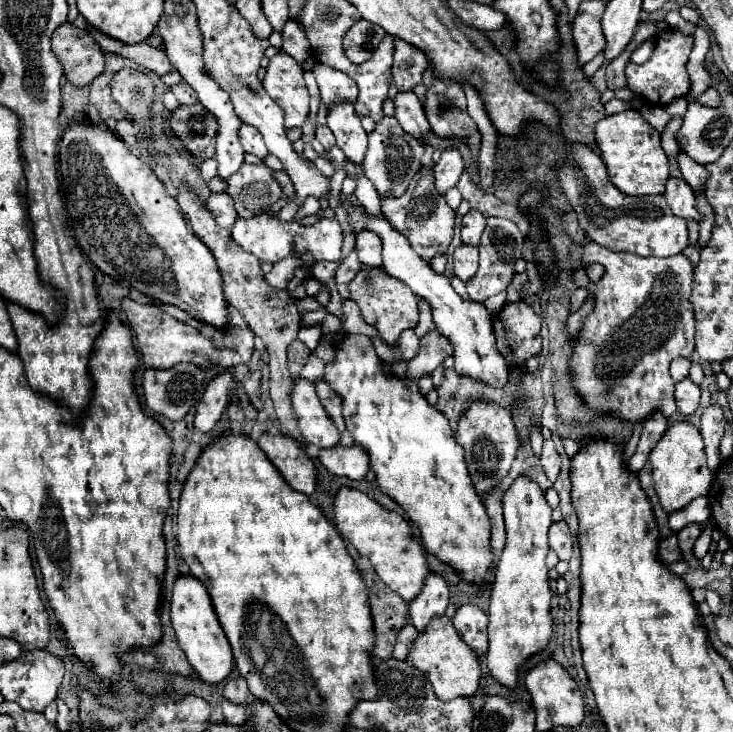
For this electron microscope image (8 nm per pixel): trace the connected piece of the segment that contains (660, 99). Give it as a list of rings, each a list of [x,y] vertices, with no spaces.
[[[663,30],[657,36],[657,50],[653,52],[653,58],[644,64],[627,63],[625,76],[627,76],[627,86],[635,94],[641,94],[647,102],[661,106],[671,102],[673,98],[687,96],[689,92],[689,74],[685,70],[685,64],[689,60],[689,54],[693,50],[693,36],[685,36],[679,30]]]

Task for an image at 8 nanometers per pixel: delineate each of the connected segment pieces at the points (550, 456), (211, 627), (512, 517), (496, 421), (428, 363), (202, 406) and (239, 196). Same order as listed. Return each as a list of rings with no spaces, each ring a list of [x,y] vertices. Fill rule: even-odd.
[[[545,440],[543,442],[543,454],[541,454],[541,464],[543,464],[543,470],[547,474],[547,478],[551,482],[555,482],[557,474],[559,474],[559,454],[557,454],[557,448],[555,448],[555,442],[553,440]]]
[[[191,574],[175,578],[173,596],[171,596],[171,624],[177,636],[177,644],[185,652],[197,676],[209,684],[217,684],[225,680],[233,668],[231,646],[229,640],[225,638],[225,632],[221,630],[221,624],[217,622],[209,592]]]
[[[517,476],[503,496],[507,544],[495,566],[495,582],[491,586],[489,608],[489,652],[487,662],[491,674],[505,686],[517,684],[517,668],[535,652],[543,650],[551,638],[545,556],[549,552],[547,532],[551,526],[551,506],[543,490],[529,476]]]
[[[475,400],[469,410],[465,410],[459,418],[459,428],[455,432],[457,444],[463,446],[465,450],[465,462],[475,486],[475,492],[479,496],[489,494],[491,490],[501,486],[501,480],[511,468],[511,462],[515,458],[519,438],[517,438],[517,428],[513,424],[511,412],[505,410],[499,404],[485,402],[485,400]]]
[[[437,328],[429,330],[429,334],[421,336],[419,342],[421,342],[419,354],[413,360],[409,360],[409,368],[407,368],[409,380],[419,380],[419,376],[431,374],[437,366],[443,364],[443,360],[447,356],[455,354],[451,340],[447,336],[443,336]]]
[[[221,372],[207,382],[203,398],[197,404],[195,428],[199,428],[201,432],[209,432],[215,426],[221,412],[229,406],[229,388],[233,382],[235,378],[231,372]]]
[[[243,164],[231,178],[227,194],[235,202],[235,210],[241,218],[253,218],[269,212],[269,208],[281,198],[281,186],[271,178],[271,168],[265,164]]]

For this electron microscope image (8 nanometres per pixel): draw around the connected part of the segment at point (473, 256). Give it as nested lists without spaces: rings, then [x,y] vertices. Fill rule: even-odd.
[[[459,244],[453,252],[453,272],[465,282],[477,272],[479,266],[479,248],[469,244]]]

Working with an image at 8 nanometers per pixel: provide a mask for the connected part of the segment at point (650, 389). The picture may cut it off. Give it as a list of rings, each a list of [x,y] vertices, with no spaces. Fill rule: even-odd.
[[[589,242],[585,246],[585,254],[583,254],[583,262],[585,264],[593,264],[593,262],[599,262],[605,266],[605,274],[603,278],[597,282],[597,284],[591,284],[587,274],[585,274],[585,268],[577,268],[575,272],[575,282],[577,286],[585,286],[589,290],[589,294],[595,294],[597,302],[595,302],[595,310],[585,318],[583,322],[583,328],[579,332],[579,338],[577,338],[577,346],[575,346],[575,354],[571,358],[571,372],[575,376],[573,380],[573,386],[575,390],[581,394],[581,398],[585,398],[585,402],[591,406],[591,408],[597,408],[597,410],[611,410],[611,412],[619,412],[621,418],[629,420],[629,422],[637,422],[639,418],[647,418],[651,412],[655,410],[661,410],[667,418],[671,414],[675,414],[677,406],[675,406],[675,398],[673,398],[673,386],[675,382],[671,380],[669,376],[669,364],[673,358],[679,358],[679,356],[691,356],[691,352],[695,350],[695,316],[693,316],[693,306],[689,302],[689,296],[691,296],[691,284],[693,284],[693,266],[689,262],[689,258],[685,258],[683,254],[679,256],[669,256],[669,258],[641,258],[641,256],[635,256],[635,254],[621,254],[621,252],[611,252],[611,250],[605,250],[603,246],[595,244],[595,242]]]

